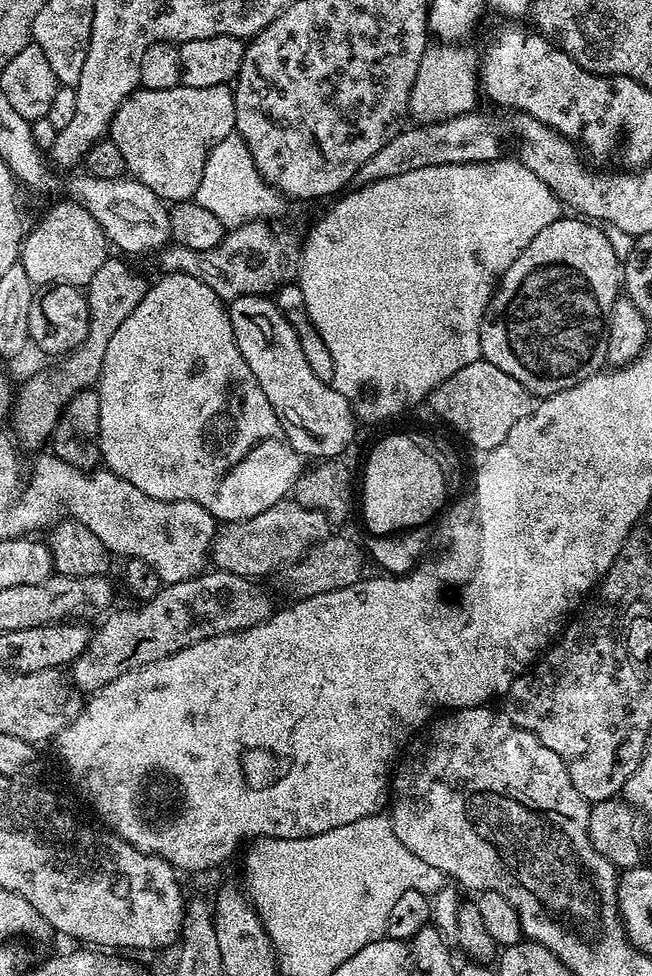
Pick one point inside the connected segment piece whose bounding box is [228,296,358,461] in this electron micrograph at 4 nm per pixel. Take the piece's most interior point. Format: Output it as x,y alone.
317,421

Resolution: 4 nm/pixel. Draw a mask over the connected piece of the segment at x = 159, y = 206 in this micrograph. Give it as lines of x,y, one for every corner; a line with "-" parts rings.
79,174
68,184
67,195
81,204
102,226
109,245
121,248
124,252
152,252
165,247
170,240
169,205
142,182
131,178
107,180

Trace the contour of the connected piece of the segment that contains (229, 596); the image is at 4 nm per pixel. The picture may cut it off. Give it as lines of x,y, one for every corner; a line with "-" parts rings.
205,570
193,580
174,582
161,587
160,592
149,600
137,603
137,608
124,608
121,612
112,610
99,621
100,629
93,631
88,637
86,650
78,654
70,665
70,679
81,693
95,694
106,687
114,678
126,674
135,668
146,666
158,658
166,658
186,646
194,646
194,642
202,642
206,638
221,636
227,632
240,632
255,624
269,620
274,611
272,596
264,588
259,588
255,579
239,576
233,572

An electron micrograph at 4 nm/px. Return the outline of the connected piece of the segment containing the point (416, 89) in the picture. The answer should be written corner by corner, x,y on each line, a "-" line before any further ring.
430,46
418,66
416,81
408,99
408,111
411,119
421,125
437,124
440,120
449,120
452,116
473,111
477,107
476,92
478,96
477,57
475,60
464,48

